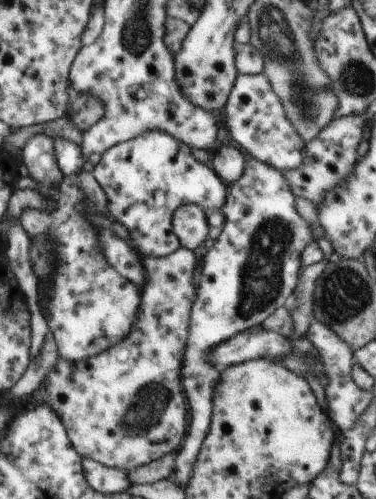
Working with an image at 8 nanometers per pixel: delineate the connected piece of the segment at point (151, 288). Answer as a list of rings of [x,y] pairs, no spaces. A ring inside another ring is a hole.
[[[180,248],[177,252],[155,258],[138,251],[142,266],[147,274],[147,282],[140,287],[142,305],[137,314],[131,334],[121,343],[78,364],[60,357],[58,365],[52,370],[43,387],[35,392],[31,402],[40,405],[49,403],[65,423],[74,447],[83,458],[92,458],[111,468],[118,468],[129,473],[162,456],[178,452],[178,447],[186,435],[188,427],[188,409],[184,397],[183,368],[185,351],[191,334],[191,313],[195,305],[197,292],[190,281],[194,281],[198,267],[198,251]],[[136,417],[158,417],[154,425],[140,423]]]

